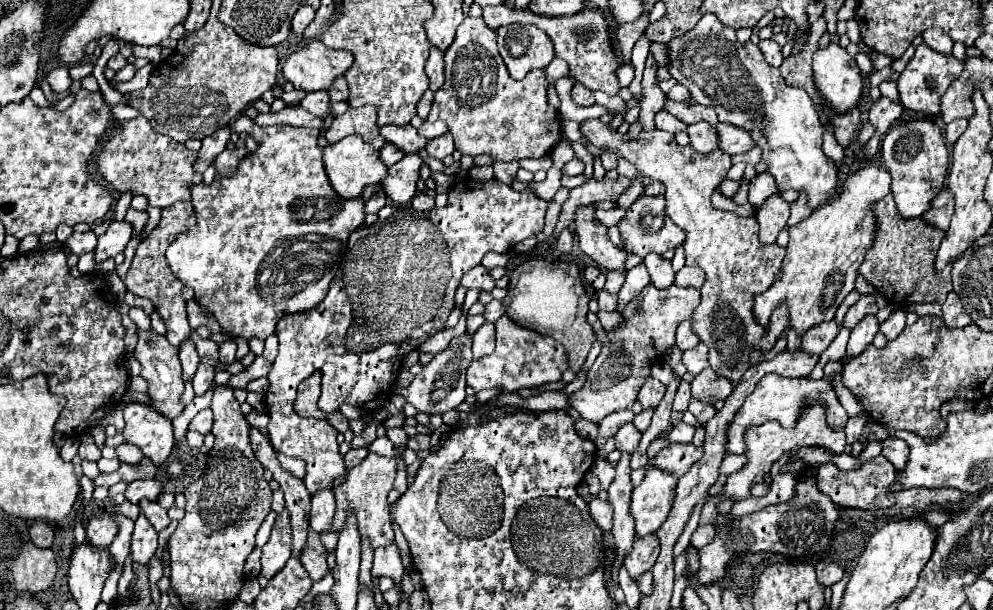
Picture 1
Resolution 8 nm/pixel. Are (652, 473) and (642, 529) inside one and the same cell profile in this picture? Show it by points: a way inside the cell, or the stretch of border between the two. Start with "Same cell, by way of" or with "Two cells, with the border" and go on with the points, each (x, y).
Same cell, by way of (638, 504)

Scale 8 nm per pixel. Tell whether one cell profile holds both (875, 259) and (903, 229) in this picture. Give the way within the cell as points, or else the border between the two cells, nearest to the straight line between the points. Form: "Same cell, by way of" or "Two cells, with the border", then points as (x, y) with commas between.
Same cell, by way of (885, 252)

